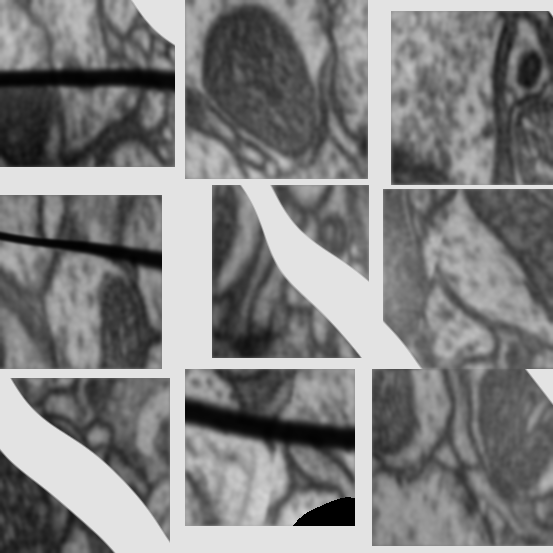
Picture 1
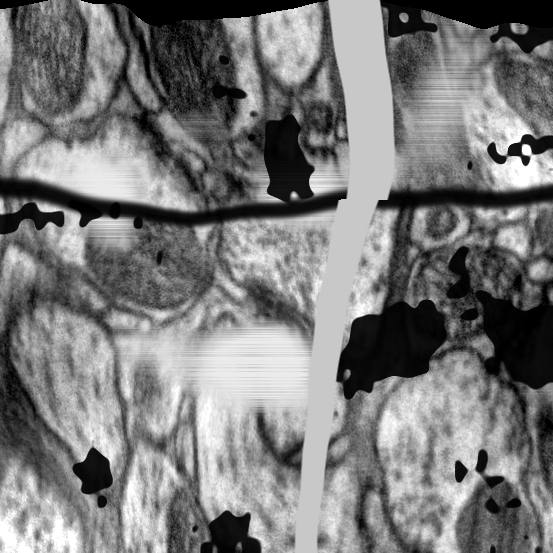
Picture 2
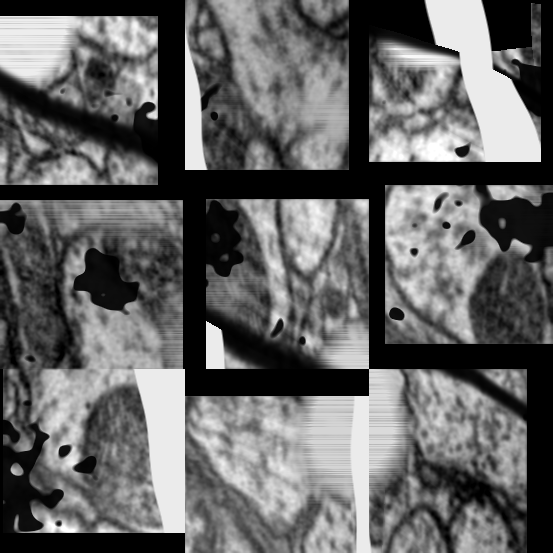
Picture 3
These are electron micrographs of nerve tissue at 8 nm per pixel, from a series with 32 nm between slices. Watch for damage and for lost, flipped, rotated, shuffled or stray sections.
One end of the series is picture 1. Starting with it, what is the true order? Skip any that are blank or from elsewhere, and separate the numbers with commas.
1, 2, 3

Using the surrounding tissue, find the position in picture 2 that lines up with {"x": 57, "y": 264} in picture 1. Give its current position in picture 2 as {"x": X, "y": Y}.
{"x": 130, "y": 465}

